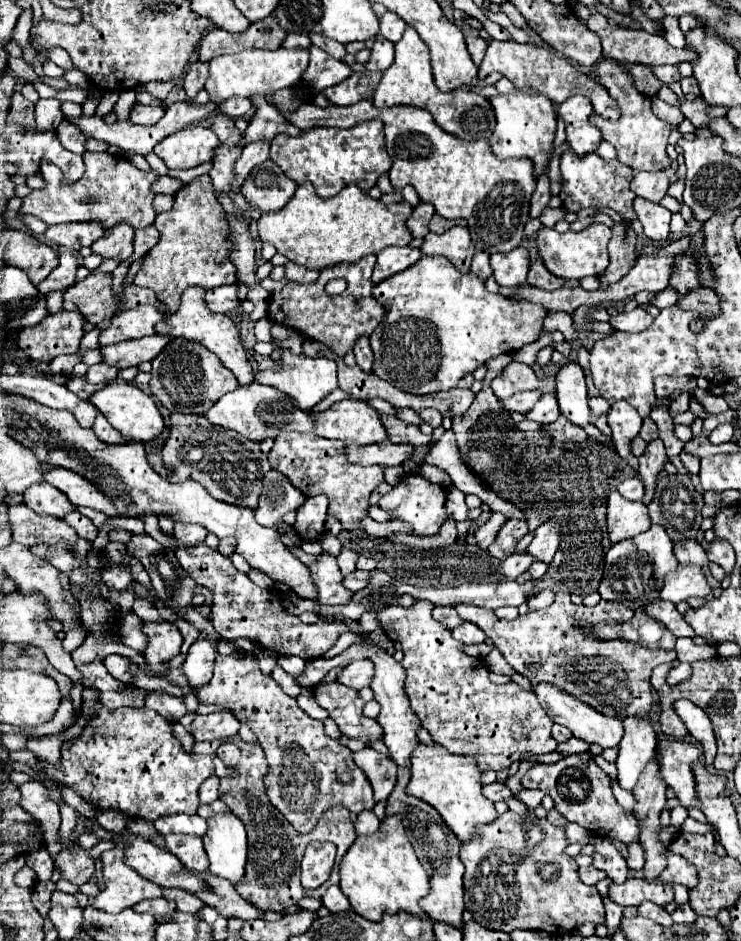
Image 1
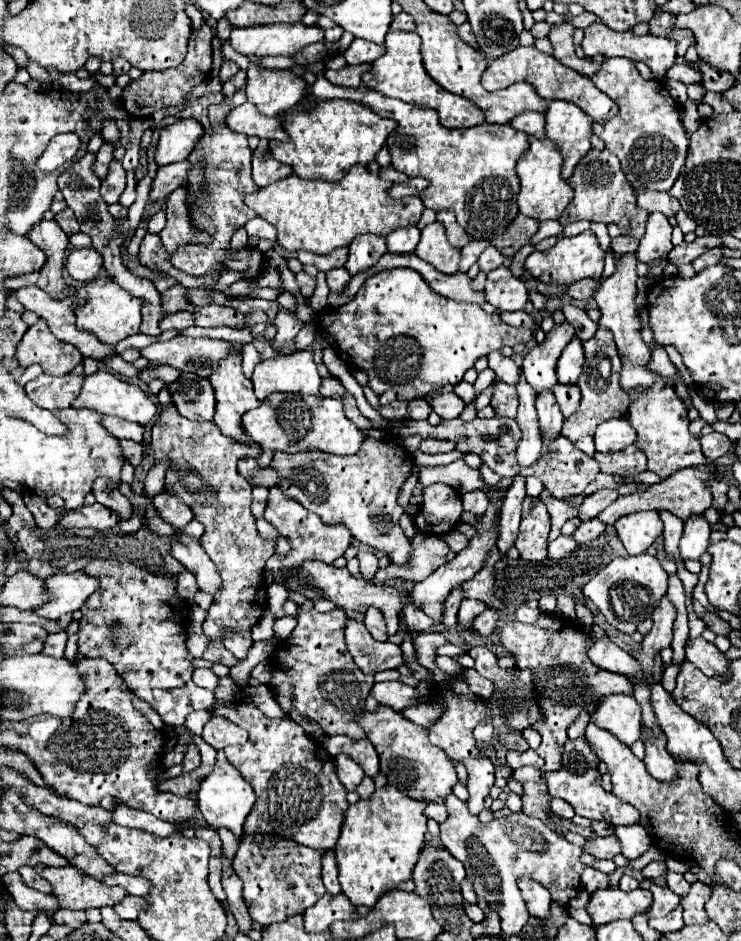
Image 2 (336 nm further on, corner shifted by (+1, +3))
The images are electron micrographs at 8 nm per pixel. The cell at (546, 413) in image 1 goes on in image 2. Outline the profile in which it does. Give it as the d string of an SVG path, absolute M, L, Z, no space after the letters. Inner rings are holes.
M556 384L552 388L556 400L558 400L558 406L564 414L564 418L572 416L572 412L578 408L580 404L580 388L576 384Z

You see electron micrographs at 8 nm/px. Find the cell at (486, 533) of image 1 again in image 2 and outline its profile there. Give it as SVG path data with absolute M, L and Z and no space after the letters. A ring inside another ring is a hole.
M542 392L542 396L536 396L534 404L536 404L540 428L544 430L544 452L542 452L542 456L546 456L546 442L560 434L564 416L562 416L552 392Z

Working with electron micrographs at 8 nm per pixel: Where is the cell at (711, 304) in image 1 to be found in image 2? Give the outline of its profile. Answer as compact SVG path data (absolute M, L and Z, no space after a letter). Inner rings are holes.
M718 246L718 248L712 248L712 250L706 250L700 258L696 258L694 262L692 262L692 266L694 266L694 270L696 272L700 272L700 270L704 270L704 268L708 268L710 264L718 264L720 262L720 258L722 258L722 246Z

